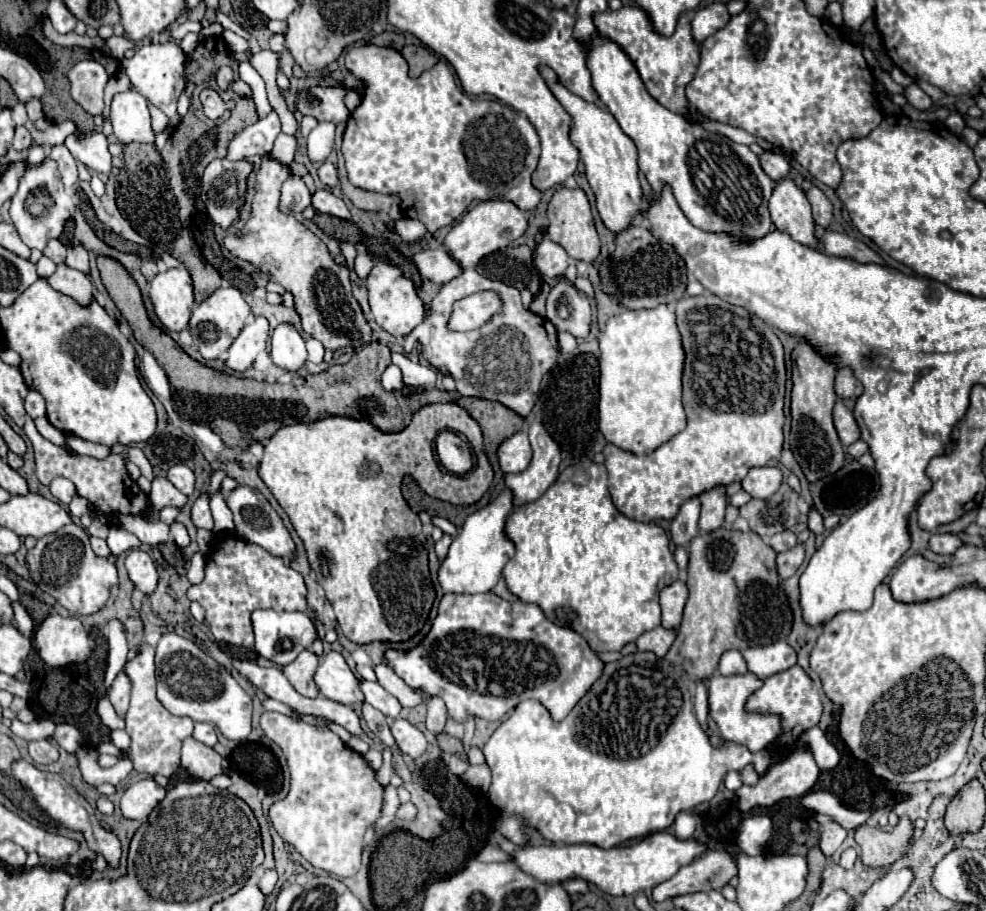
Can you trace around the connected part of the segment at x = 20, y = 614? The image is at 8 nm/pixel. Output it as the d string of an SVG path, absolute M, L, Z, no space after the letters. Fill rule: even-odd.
M13 603L13 609L15 609L15 625L17 625L17 629L21 629L21 633L25 633L25 637L31 639L33 631L35 631L35 623L33 623L31 615L19 603Z

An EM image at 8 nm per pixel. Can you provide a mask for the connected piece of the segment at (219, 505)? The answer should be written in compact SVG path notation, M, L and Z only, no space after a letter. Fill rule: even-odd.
M217 493L213 499L211 499L211 513L213 513L213 519L215 519L215 529L213 533L231 533L235 527L233 527L233 515L231 515L231 509L227 507L225 503L225 497L221 493Z

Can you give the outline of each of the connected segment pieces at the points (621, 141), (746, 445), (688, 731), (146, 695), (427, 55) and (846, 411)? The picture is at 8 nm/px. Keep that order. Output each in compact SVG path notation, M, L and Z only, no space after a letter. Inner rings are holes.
M539 67L539 73L543 75L543 79L549 85L551 93L555 95L555 99L573 117L569 139L577 147L581 161L585 163L585 175L587 175L587 181L589 181L593 193L595 193L597 211L599 211L603 223L611 231L621 233L623 229L629 227L631 219L639 213L641 203L643 203L641 201L643 189L641 189L639 175L637 175L637 171L639 171L639 167L637 167L637 147L635 147L633 139L623 133L617 119L609 113L607 107L603 107L601 103L585 101L579 95L567 91L549 67Z
M713 293L679 299L675 313L685 347L683 407L687 411L687 427L647 455L635 455L615 445L603 449L613 503L623 515L637 521L673 519L687 499L715 485L741 481L751 467L777 465L783 449L787 369L785 351L781 351L783 345L773 329L743 307L729 305Z
M631 653L631 655L621 657L619 661L605 663L601 677L581 697L581 701L573 707L573 711L559 723L549 717L549 711L539 701L531 701L531 699L521 701L515 707L513 715L507 721L503 721L497 727L497 731L491 735L491 739L483 747L483 755L487 759L487 765L491 767L491 773L493 773L493 783L487 791L487 797L497 809L501 809L503 815L511 815L511 813L521 815L531 827L539 829L543 833L543 837L553 841L553 843L591 843L591 845L597 845L601 849L611 849L619 843L639 839L647 833L655 833L655 831L663 831L663 829L671 827L677 813L689 811L699 803L711 801L729 771L741 773L747 765L753 765L757 775L765 775L767 769L771 767L771 761L773 761L769 751L753 753L753 751L749 751L737 743L731 743L731 741L723 741L719 747L713 747L709 741L709 735L703 731L703 727L699 725L699 721L695 717L693 701L691 701L687 685L683 683L683 675L677 673L669 661L659 659L655 653Z
M147 643L141 645L139 655L127 663L127 675L131 677L133 691L131 691L131 707L125 715L127 733L131 735L131 749L129 755L135 763L137 773L147 775L165 775L171 777L179 767L179 751L183 745L183 739L193 735L193 721L189 717L175 717L171 715L155 695L155 649Z
M405 45L405 47L401 49L401 55L403 55L405 61L409 63L409 75L411 75L411 77L419 77L423 71L431 69L431 67L439 61L439 57L433 55L433 53L431 53L427 47L423 47L423 45Z
M843 401L835 403L833 419L835 419L835 427L837 427L837 433L839 433L843 447L849 447L851 443L855 443L861 437L859 427L857 427L855 417L853 417L853 411L849 407L845 407Z

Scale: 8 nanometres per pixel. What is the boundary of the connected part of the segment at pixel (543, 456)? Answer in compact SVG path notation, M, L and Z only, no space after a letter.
M541 421L529 425L529 439L533 447L531 465L523 473L511 473L505 477L505 485L515 495L515 505L525 505L541 497L559 473L561 447Z

